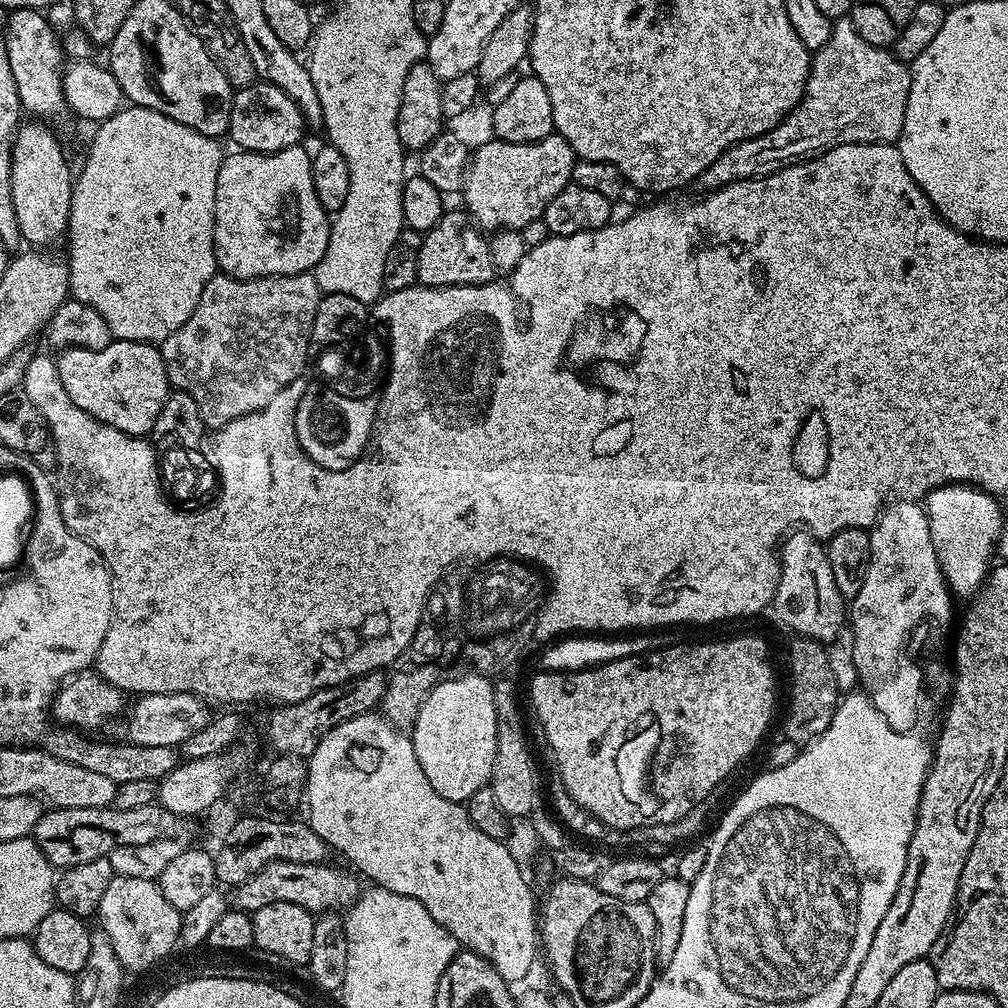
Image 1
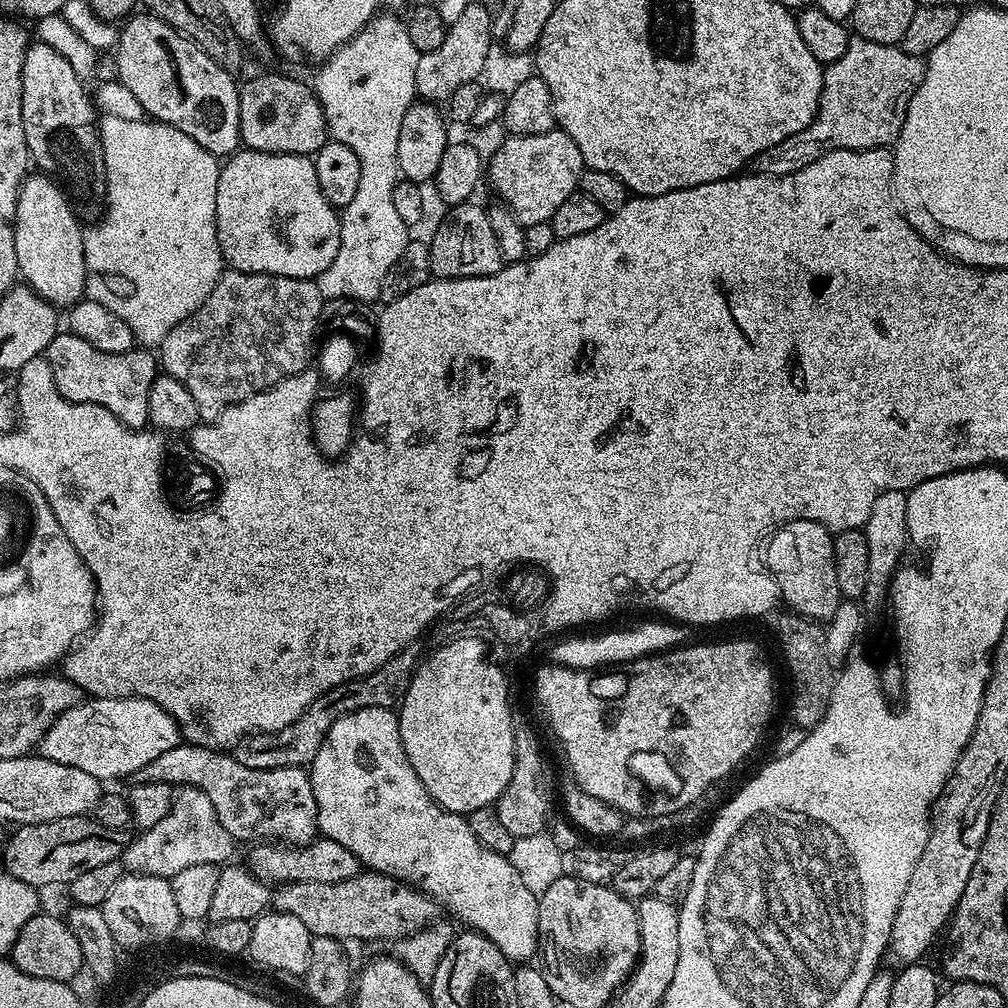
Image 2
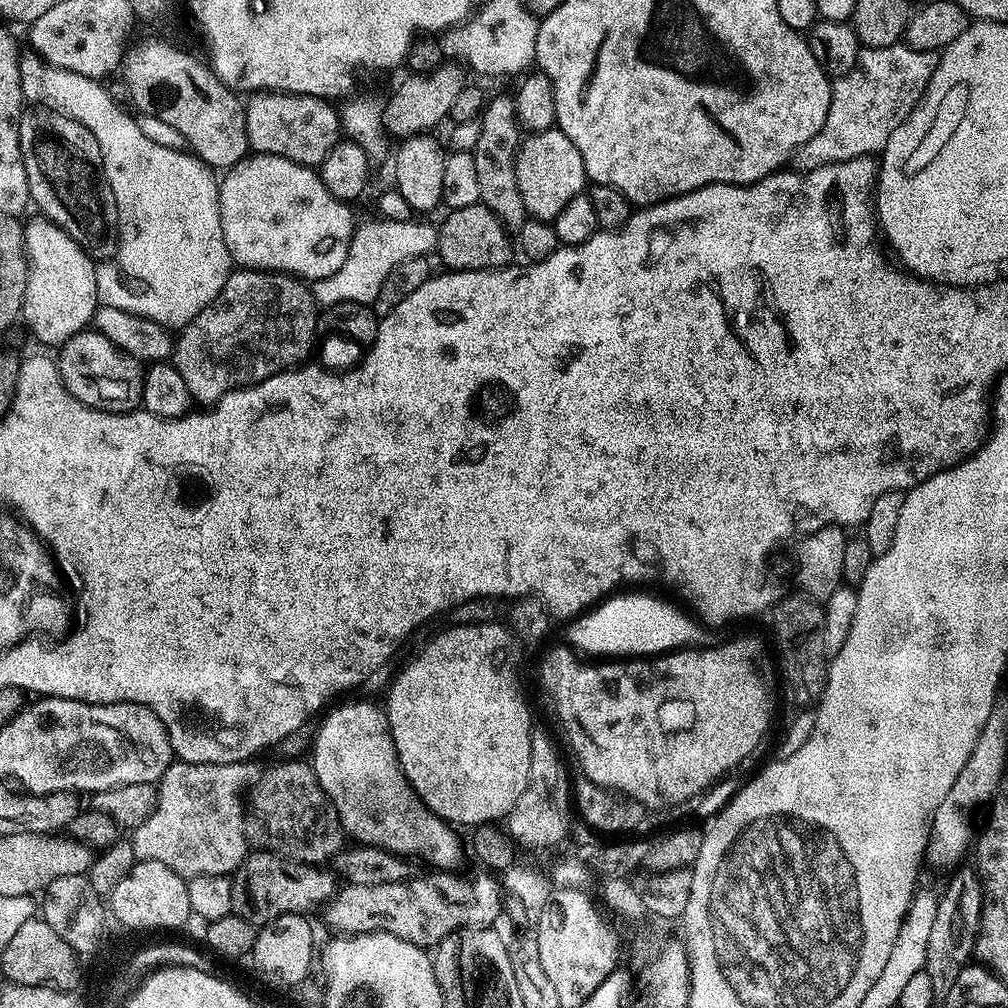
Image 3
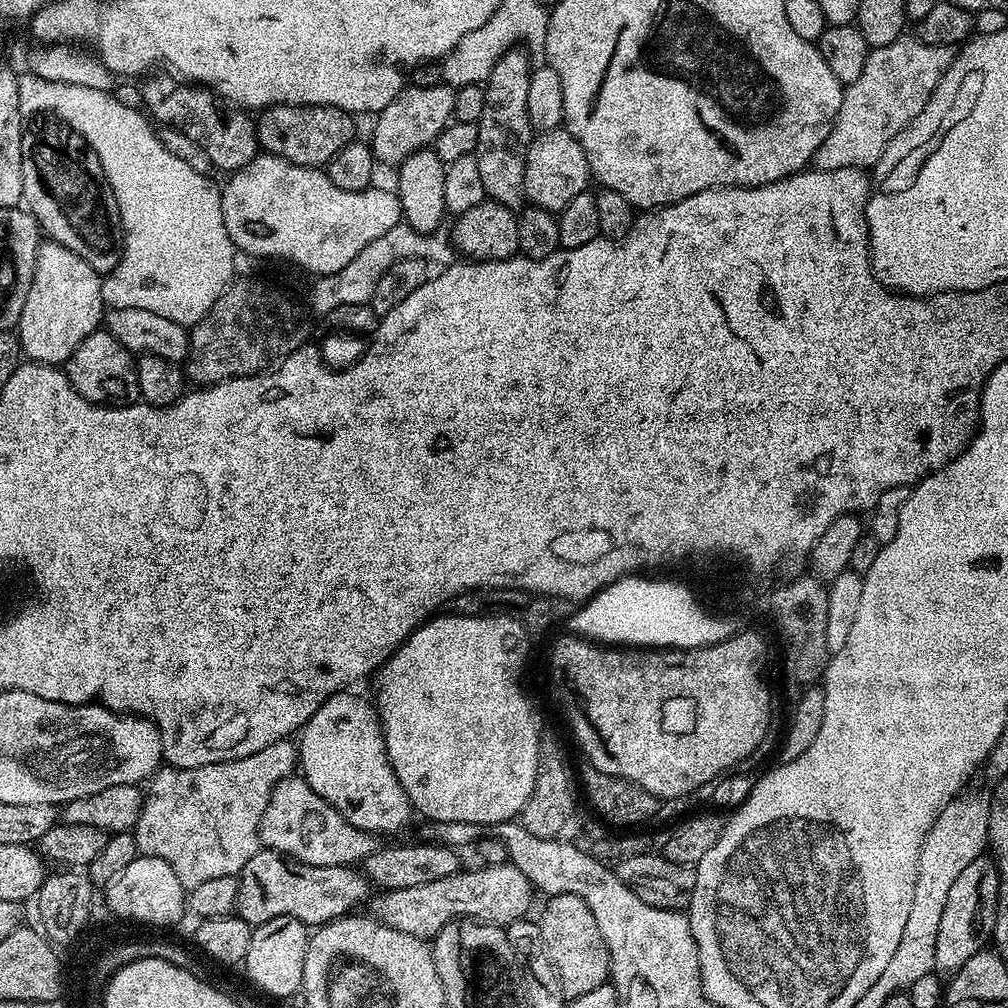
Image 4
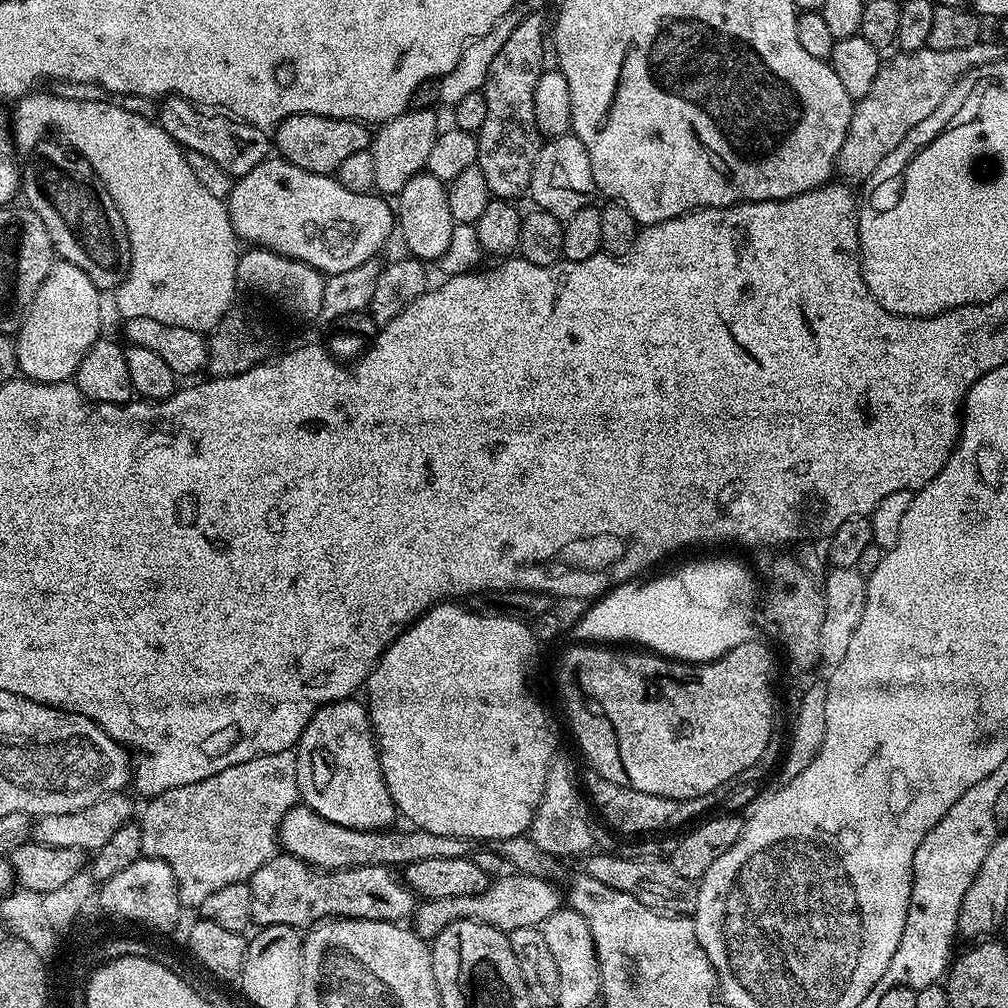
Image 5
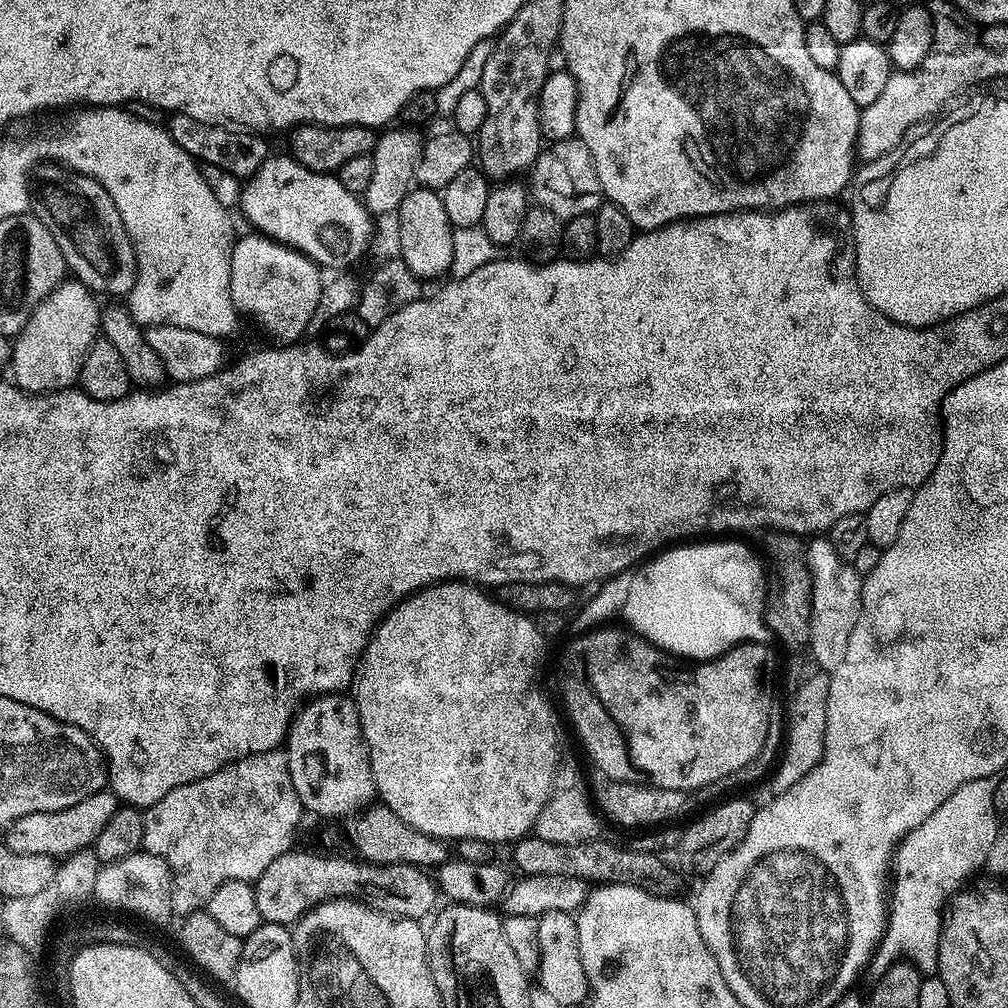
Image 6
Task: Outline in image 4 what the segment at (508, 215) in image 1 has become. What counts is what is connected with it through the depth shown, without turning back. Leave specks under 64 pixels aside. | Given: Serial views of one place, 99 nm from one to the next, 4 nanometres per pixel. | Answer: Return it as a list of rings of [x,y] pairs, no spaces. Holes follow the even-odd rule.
[[[563,127],[553,132],[541,132],[533,139],[526,154],[524,167],[524,195],[535,207],[559,214],[570,198],[586,191],[590,184],[590,173],[586,154],[582,146]]]

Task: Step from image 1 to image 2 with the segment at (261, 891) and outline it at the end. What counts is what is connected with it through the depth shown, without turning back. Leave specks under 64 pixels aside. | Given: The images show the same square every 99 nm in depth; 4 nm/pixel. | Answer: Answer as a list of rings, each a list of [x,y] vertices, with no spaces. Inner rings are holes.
[[[371,870],[361,871],[360,875],[344,882],[293,882],[281,884],[274,892],[274,908],[278,912],[289,912],[294,918],[302,918],[306,930],[315,936],[329,936],[341,942],[348,940],[384,940],[393,942],[409,937],[412,933],[427,929],[436,919],[438,905],[427,892],[403,880],[396,880],[392,876],[383,876],[380,872]]]

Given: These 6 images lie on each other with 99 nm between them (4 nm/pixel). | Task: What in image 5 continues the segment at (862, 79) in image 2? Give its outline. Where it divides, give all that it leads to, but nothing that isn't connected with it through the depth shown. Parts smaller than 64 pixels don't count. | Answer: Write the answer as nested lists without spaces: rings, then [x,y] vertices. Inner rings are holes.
[[[981,42],[970,46],[966,50],[934,50],[925,46],[919,48],[917,52],[900,50],[897,51],[897,56],[892,56],[889,60],[887,57],[881,63],[878,74],[874,78],[874,86],[870,86],[870,90],[861,100],[855,101],[848,126],[848,133],[836,155],[835,171],[839,175],[841,172],[844,176],[853,176],[857,182],[867,180],[871,172],[878,170],[882,158],[886,158],[886,154],[890,154],[890,150],[894,150],[904,141],[904,135],[907,132],[914,130],[914,126],[918,126],[918,122],[922,122],[926,118],[936,116],[939,113],[940,103],[948,95],[953,95],[956,84],[960,81],[961,76],[974,68],[979,68],[982,64],[988,64],[992,60],[1001,59],[1002,52],[1000,52],[999,48],[1001,45],[999,43],[996,44]]]

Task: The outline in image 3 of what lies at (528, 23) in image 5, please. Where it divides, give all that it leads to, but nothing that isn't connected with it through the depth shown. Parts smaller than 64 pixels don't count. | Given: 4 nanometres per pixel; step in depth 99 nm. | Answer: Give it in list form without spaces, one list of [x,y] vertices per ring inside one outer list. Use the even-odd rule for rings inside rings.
[[[511,95],[496,96],[493,100],[491,97],[485,103],[479,119],[481,133],[471,154],[478,173],[480,203],[500,219],[509,233],[514,234],[530,219],[516,182],[516,151],[522,143],[522,129],[516,118],[515,99]]]

